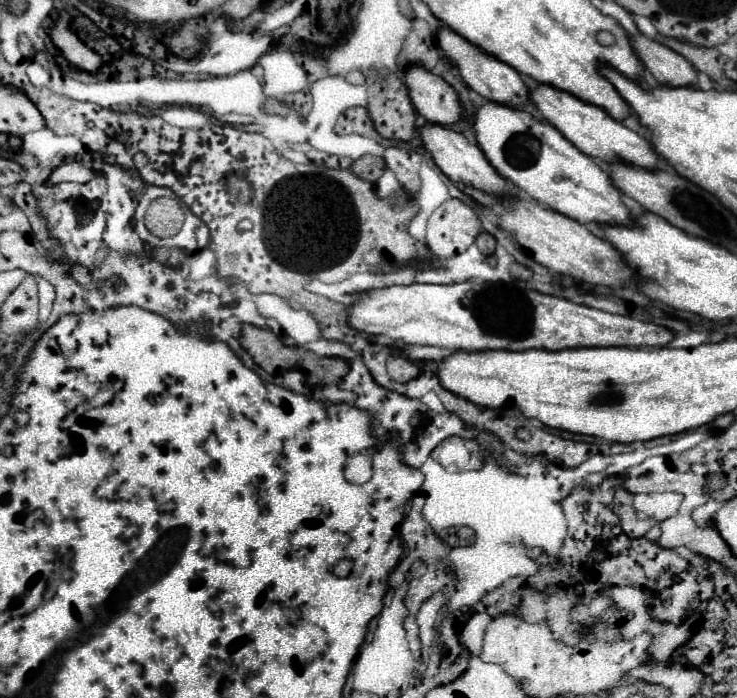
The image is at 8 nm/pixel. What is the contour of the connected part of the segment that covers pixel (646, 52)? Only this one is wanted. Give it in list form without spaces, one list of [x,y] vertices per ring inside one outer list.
[[[641,33],[631,35],[629,41],[631,41],[633,51],[645,65],[645,69],[649,69],[659,83],[671,83],[671,87],[697,85],[695,67],[689,61],[685,61],[685,57],[675,53],[673,49],[653,39],[647,39]]]

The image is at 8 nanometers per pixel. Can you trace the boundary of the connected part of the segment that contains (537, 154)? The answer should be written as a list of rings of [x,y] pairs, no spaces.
[[[495,101],[477,107],[473,119],[475,137],[487,161],[503,179],[511,181],[531,199],[581,223],[619,225],[631,221],[629,209],[621,203],[621,193],[609,185],[609,175],[591,157],[565,141],[553,125],[545,125],[525,109]]]

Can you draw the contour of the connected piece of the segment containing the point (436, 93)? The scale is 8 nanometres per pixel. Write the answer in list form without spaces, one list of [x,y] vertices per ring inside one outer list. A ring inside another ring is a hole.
[[[411,65],[405,71],[405,85],[413,107],[429,123],[447,125],[459,119],[461,105],[457,93],[443,81],[443,77],[427,71],[423,65]]]

